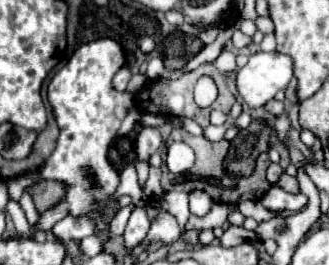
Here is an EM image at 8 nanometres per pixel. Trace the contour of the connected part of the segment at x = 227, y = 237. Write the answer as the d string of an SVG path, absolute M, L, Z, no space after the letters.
M229 226L223 236L219 238L221 246L225 248L231 248L231 246L239 246L243 242L253 242L255 240L255 232L251 230L245 230L245 228L237 228L237 226Z

